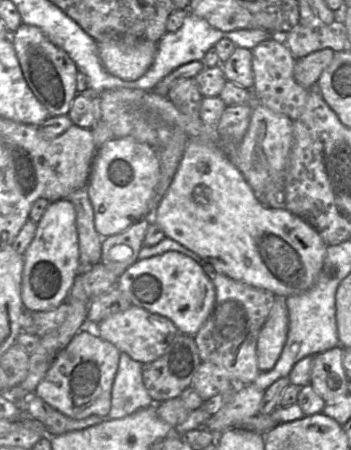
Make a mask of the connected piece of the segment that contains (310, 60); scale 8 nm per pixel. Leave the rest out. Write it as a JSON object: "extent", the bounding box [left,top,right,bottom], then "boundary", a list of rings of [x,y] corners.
{"extent":[294,49,334,90],"boundary":[[[322,49],[296,59],[294,77],[297,83],[307,90],[316,84],[322,72],[331,64],[334,55],[332,49]]]}

